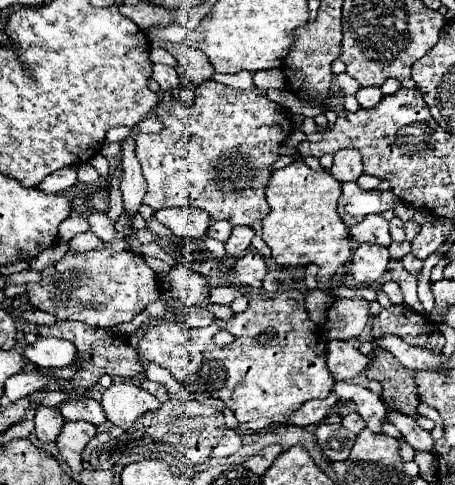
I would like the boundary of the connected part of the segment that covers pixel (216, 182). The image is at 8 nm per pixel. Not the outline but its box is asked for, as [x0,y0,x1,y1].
[136,80,294,226]

